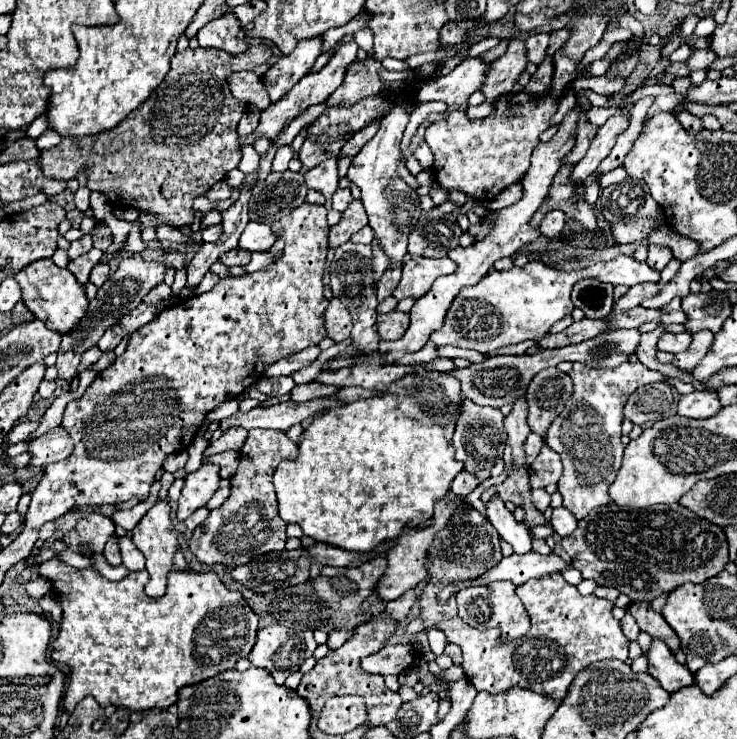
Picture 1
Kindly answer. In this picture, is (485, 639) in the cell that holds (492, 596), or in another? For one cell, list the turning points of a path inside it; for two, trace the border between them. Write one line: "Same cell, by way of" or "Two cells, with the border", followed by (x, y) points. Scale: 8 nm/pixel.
Two cells, with the border (458, 615), (469, 626), (477, 628), (477, 630), (489, 628), (498, 630), (500, 641), (505, 644), (519, 641), (526, 635)

